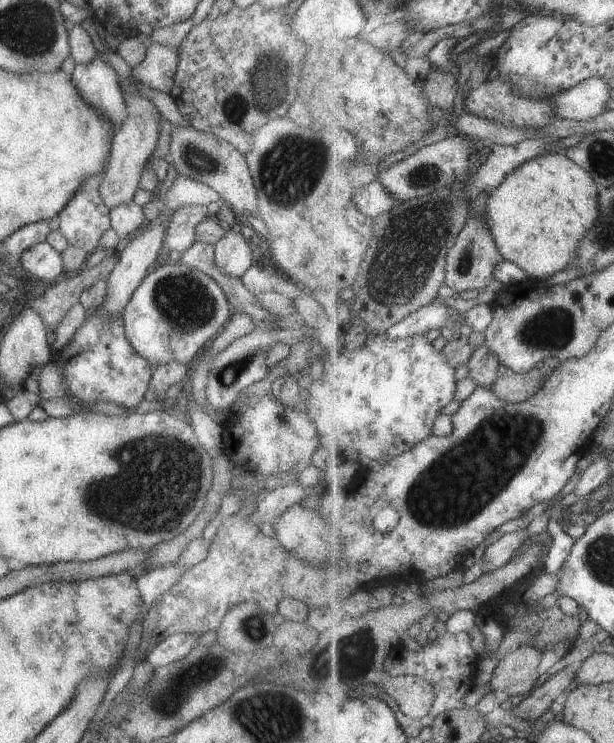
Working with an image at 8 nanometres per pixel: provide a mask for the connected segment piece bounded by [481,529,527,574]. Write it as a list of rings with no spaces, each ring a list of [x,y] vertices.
[[[517,530],[503,535],[498,541],[490,544],[481,560],[481,570],[487,574],[507,564],[527,538],[527,530]]]

